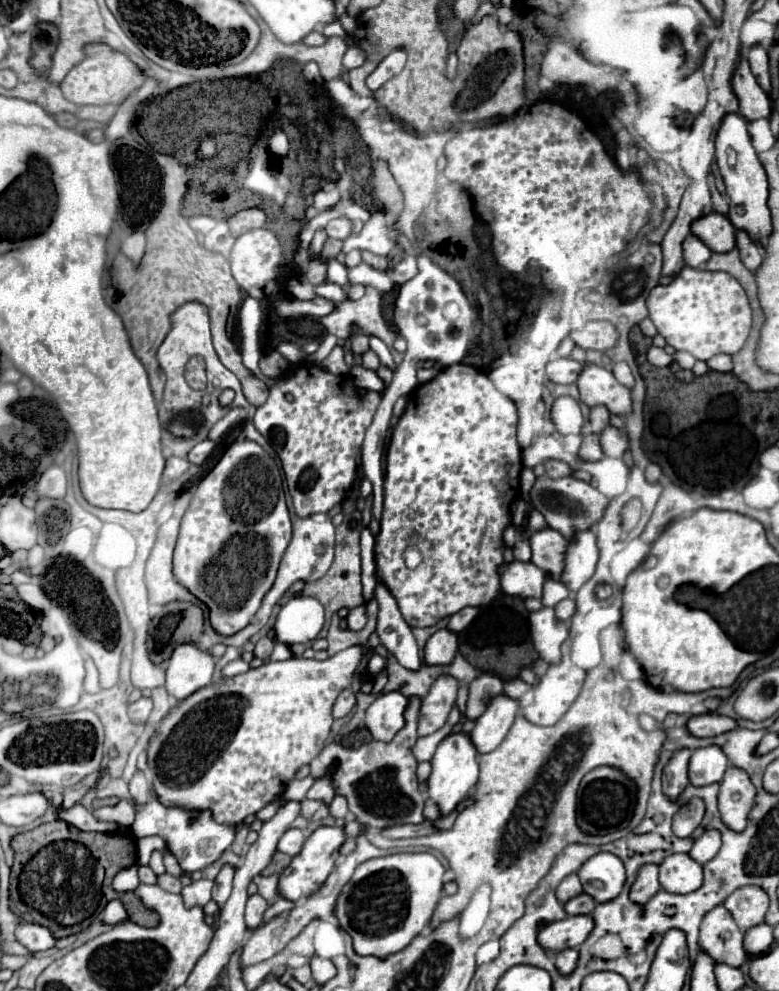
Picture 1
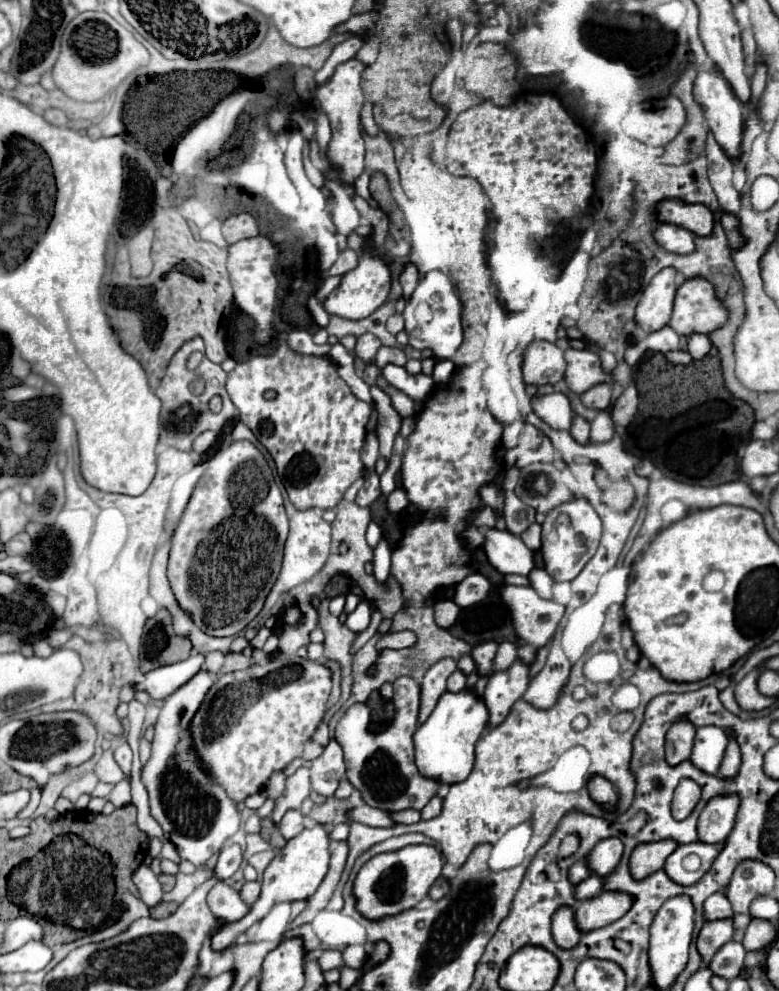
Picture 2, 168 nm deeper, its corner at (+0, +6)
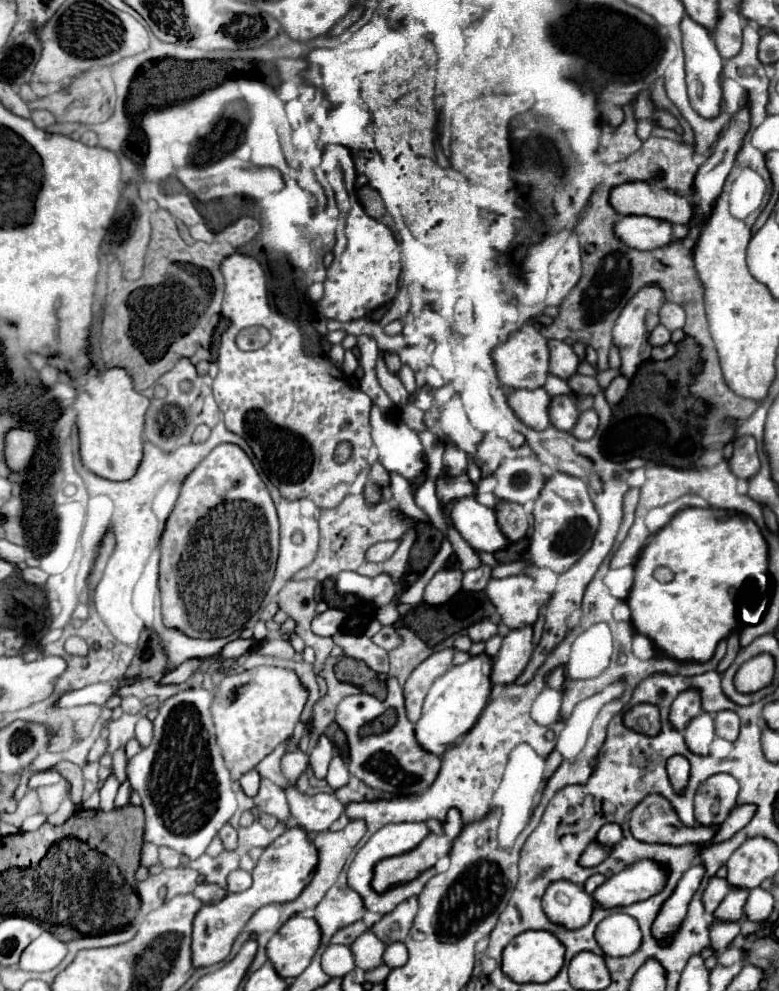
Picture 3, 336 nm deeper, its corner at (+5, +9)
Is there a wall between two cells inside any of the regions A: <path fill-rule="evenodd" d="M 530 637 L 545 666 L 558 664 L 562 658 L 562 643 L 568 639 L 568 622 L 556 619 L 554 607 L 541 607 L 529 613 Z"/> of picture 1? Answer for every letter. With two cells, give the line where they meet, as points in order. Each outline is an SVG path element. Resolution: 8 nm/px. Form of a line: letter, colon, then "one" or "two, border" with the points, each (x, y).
A: one

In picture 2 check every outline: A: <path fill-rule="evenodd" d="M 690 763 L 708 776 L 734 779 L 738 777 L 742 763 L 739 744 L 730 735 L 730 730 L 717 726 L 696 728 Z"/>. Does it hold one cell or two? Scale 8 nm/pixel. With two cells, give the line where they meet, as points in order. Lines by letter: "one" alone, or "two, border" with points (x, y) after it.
A: two, border (726, 730), (728, 741), (716, 774)

